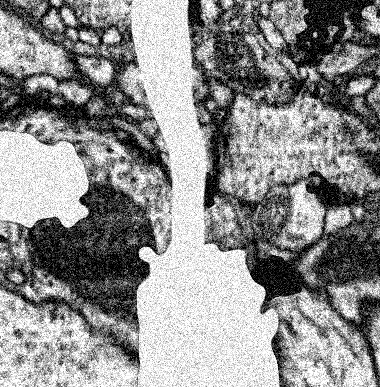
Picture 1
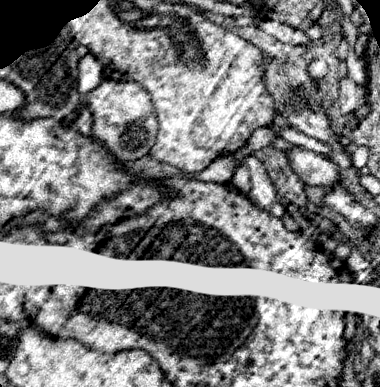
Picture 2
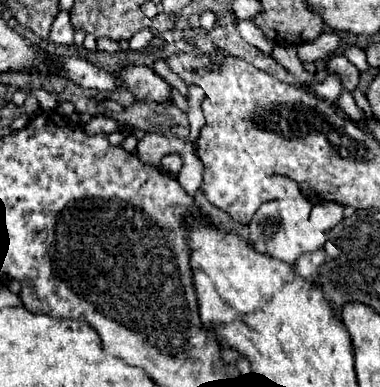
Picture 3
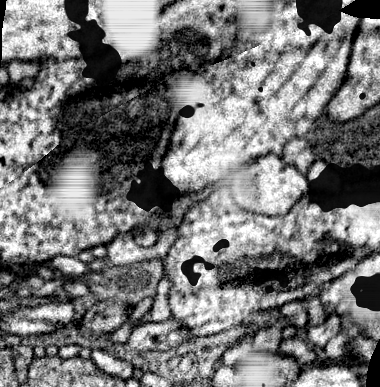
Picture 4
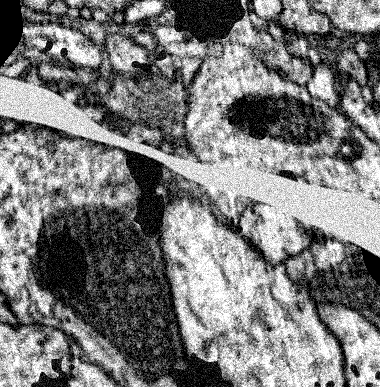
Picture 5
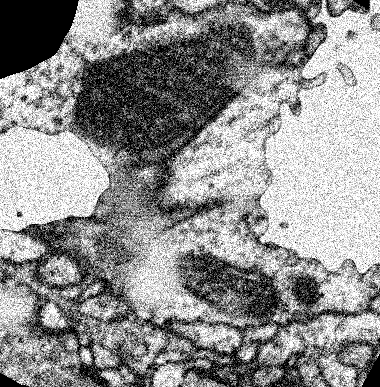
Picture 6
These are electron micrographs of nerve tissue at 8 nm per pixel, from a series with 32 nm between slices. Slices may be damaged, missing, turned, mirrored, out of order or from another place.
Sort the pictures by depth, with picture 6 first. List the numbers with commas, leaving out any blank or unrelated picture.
6, 5, 4, 3, 2, 1

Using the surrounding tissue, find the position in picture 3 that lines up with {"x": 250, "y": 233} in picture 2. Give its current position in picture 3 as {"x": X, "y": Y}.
{"x": 126, "y": 179}

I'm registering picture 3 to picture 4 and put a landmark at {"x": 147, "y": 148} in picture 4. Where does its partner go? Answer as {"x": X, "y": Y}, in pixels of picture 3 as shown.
{"x": 164, "y": 254}

